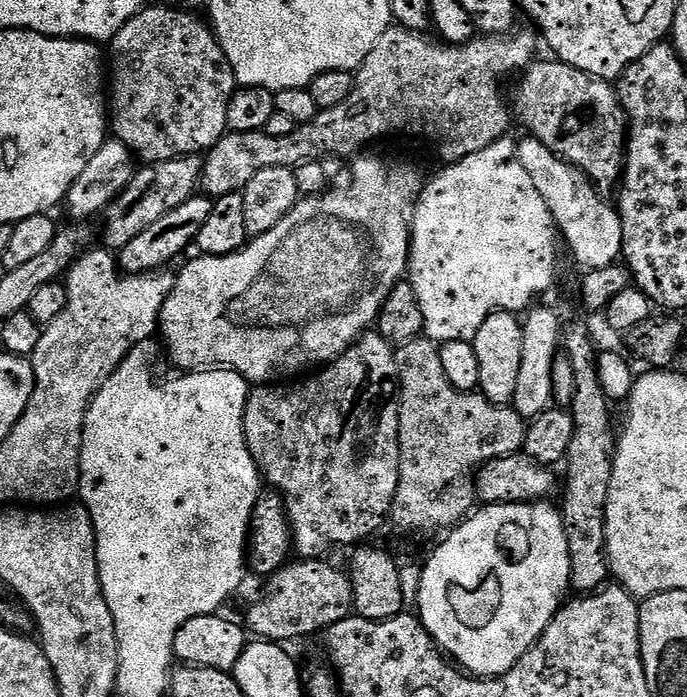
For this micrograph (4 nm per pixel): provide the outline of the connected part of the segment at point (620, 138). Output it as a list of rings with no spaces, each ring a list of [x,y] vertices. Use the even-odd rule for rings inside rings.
[[[547,58],[539,64],[533,62],[524,69],[516,88],[514,116],[525,128],[529,137],[536,137],[561,159],[575,168],[580,168],[600,190],[619,185],[624,174],[628,126],[624,107],[620,105],[619,91],[609,81],[599,80],[596,76],[587,76],[569,64],[561,64],[559,59]]]

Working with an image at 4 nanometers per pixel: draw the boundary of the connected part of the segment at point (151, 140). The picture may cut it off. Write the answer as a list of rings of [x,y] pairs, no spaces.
[[[160,4],[154,5],[153,8],[152,5],[146,6],[141,12],[134,14],[134,18],[130,18],[126,26],[122,26],[122,30],[118,30],[116,37],[110,41],[110,48],[112,48],[112,60],[110,56],[110,132],[115,139],[122,141],[132,151],[133,157],[141,161],[157,164],[179,156],[207,153],[208,149],[213,148],[228,132],[228,107],[230,98],[238,87],[236,75],[222,46],[216,41],[216,36],[207,19],[197,16],[192,12],[183,12],[180,8],[163,8]]]

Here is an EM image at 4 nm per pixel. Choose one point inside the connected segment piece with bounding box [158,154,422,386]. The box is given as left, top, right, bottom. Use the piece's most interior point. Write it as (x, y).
(297, 297)

